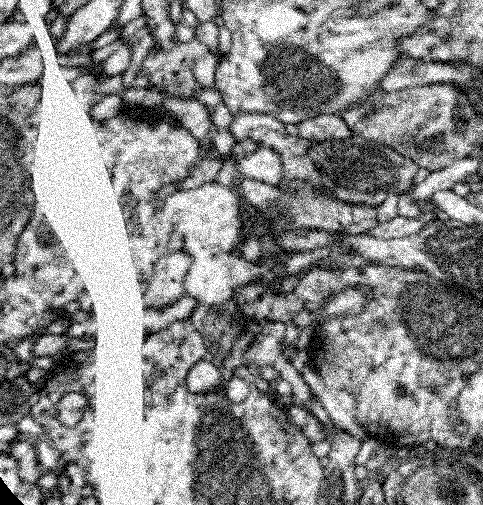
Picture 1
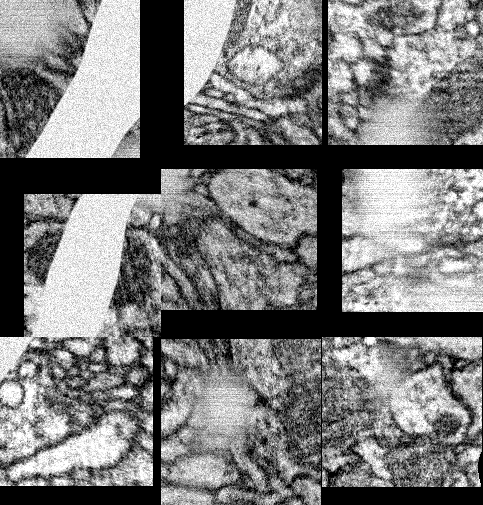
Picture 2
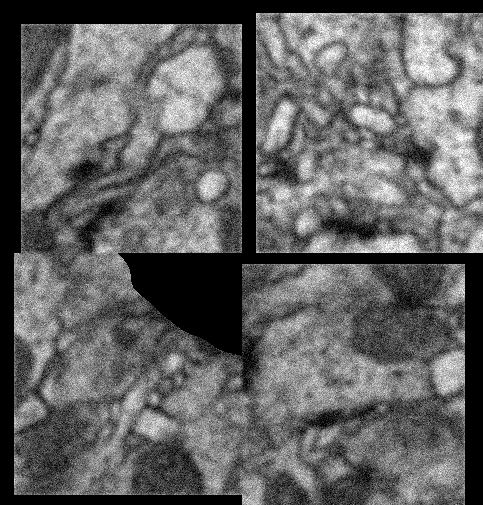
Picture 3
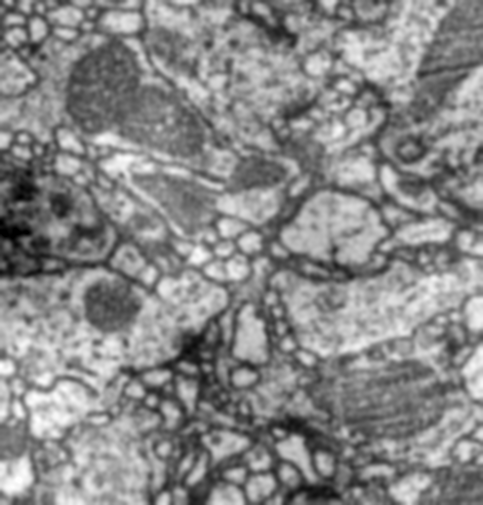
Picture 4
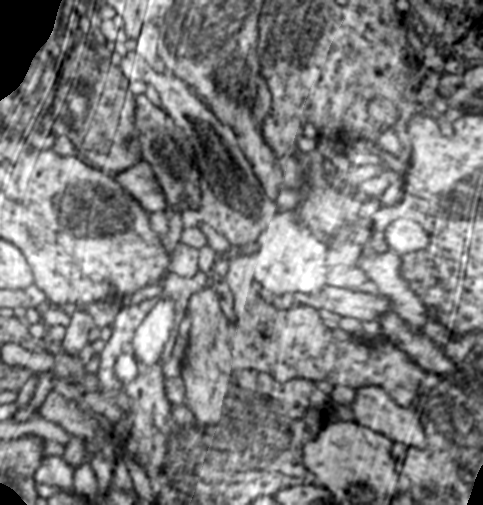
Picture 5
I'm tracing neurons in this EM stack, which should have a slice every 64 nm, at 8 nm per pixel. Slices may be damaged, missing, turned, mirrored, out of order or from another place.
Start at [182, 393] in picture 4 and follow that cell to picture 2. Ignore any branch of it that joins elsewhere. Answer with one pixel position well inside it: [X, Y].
[124, 349]

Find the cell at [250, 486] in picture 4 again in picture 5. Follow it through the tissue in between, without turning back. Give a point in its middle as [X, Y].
[54, 471]

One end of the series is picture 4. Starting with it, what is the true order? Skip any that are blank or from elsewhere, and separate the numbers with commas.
4, 5, 3, 1, 2

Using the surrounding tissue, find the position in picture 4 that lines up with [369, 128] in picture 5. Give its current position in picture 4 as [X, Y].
[316, 83]

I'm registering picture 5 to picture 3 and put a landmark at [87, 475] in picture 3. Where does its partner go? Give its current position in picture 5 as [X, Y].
[197, 116]

